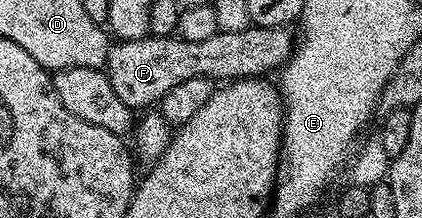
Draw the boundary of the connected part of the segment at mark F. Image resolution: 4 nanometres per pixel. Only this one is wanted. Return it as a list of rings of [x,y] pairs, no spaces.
[[[250,27],[240,32],[220,32],[213,34],[213,38],[201,38],[201,42],[189,42],[174,36],[142,36],[140,40],[121,40],[112,43],[107,50],[107,63],[105,71],[109,82],[113,86],[117,98],[125,102],[132,110],[147,108],[158,105],[162,96],[169,94],[177,82],[185,82],[189,78],[205,78],[212,82],[230,82],[244,78],[263,78],[276,70],[282,69],[283,65],[291,59],[291,53],[297,47],[297,40],[291,37],[292,29],[286,28],[257,28]]]

